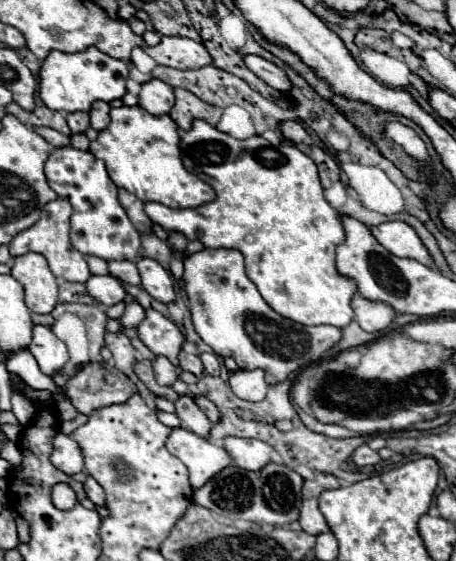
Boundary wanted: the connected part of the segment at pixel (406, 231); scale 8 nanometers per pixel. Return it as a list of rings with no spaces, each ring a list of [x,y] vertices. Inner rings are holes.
[[[389,221],[377,227],[371,227],[375,239],[393,255],[417,259],[427,267],[435,267],[431,253],[415,233],[415,229],[405,221]]]

